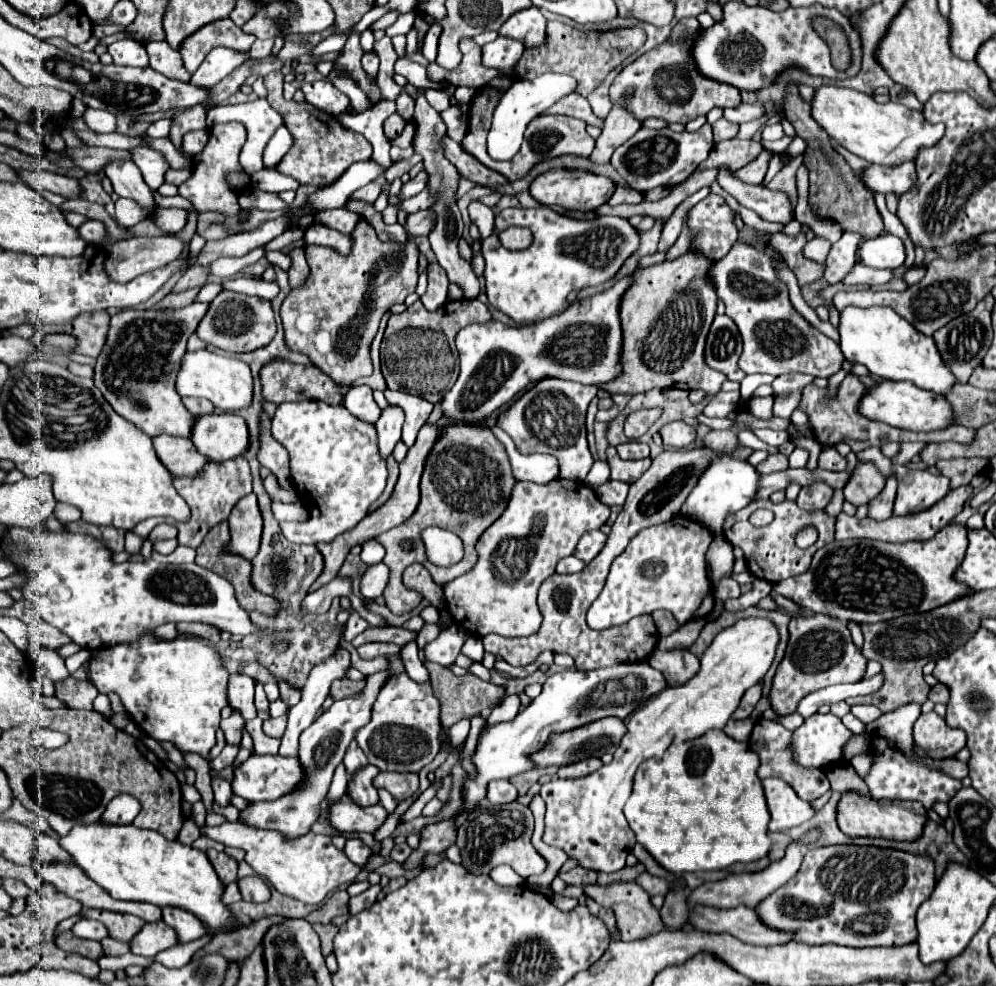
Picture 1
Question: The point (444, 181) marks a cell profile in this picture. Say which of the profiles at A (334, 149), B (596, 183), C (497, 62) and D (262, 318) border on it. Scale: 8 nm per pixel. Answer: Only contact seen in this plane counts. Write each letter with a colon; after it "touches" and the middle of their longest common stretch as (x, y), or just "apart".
A: apart
B: apart
C: apart
D: apart

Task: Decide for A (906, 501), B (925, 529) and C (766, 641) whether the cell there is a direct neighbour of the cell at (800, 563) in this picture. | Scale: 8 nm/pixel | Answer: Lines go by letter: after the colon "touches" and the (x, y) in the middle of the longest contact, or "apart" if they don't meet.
A: apart
B: touches (835, 528)
C: apart

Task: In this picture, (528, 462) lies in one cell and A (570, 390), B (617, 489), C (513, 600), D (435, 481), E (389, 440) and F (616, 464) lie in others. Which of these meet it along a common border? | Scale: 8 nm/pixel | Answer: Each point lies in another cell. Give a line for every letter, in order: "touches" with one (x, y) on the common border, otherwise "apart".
A: touches (528, 453)
B: apart
C: touches (537, 482)
D: touches (505, 451)
E: apart
F: apart

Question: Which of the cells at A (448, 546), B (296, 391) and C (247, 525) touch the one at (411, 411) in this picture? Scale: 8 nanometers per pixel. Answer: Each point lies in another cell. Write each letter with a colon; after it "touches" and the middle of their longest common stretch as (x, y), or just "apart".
A: apart
B: apart
C: apart

